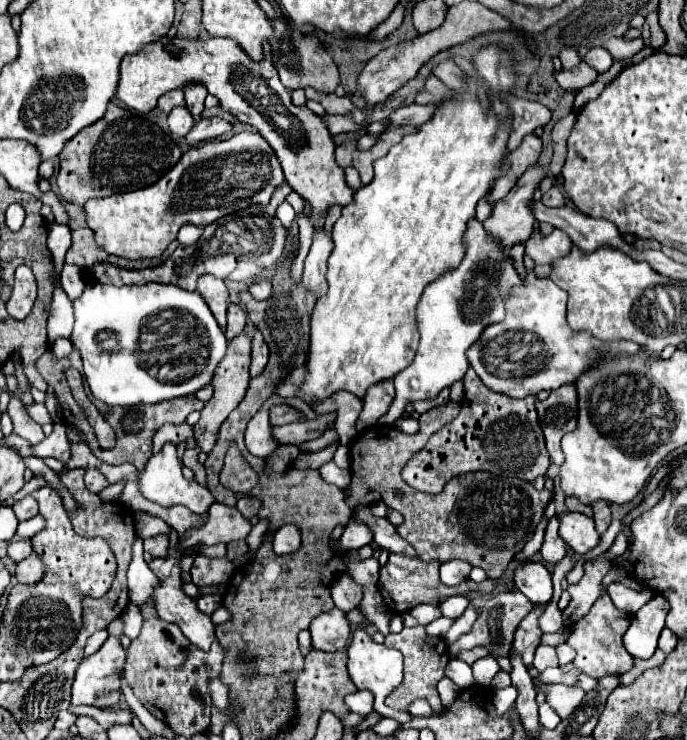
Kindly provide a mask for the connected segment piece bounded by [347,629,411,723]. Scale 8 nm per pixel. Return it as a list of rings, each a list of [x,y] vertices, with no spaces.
[[[355,629],[353,631],[353,639],[351,639],[349,647],[347,647],[347,653],[349,653],[349,663],[347,663],[349,675],[351,675],[353,683],[357,685],[357,689],[369,689],[375,695],[375,711],[381,717],[393,717],[393,719],[397,719],[401,723],[410,721],[410,715],[407,715],[407,713],[397,713],[395,709],[389,709],[383,703],[385,697],[403,681],[403,655],[397,649],[389,649],[385,645],[377,645],[369,637],[369,633],[365,629]]]

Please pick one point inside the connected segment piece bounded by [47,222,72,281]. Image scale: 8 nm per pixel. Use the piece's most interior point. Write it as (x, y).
(59, 240)

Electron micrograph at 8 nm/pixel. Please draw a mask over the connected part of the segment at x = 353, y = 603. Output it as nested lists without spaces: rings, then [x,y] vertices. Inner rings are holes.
[[[343,573],[341,577],[337,577],[337,581],[333,581],[333,585],[331,585],[331,597],[333,597],[335,607],[347,613],[347,611],[355,609],[361,603],[363,589],[347,573]]]

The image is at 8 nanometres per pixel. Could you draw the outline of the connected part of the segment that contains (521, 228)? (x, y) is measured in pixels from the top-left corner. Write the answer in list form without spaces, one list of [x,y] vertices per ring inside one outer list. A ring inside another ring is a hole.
[[[535,165],[527,169],[517,185],[509,191],[509,195],[495,203],[491,217],[483,223],[485,231],[497,237],[505,249],[513,247],[515,243],[525,243],[531,237],[535,219],[531,217],[529,201],[533,199],[533,191],[539,187],[543,177],[543,167]]]

